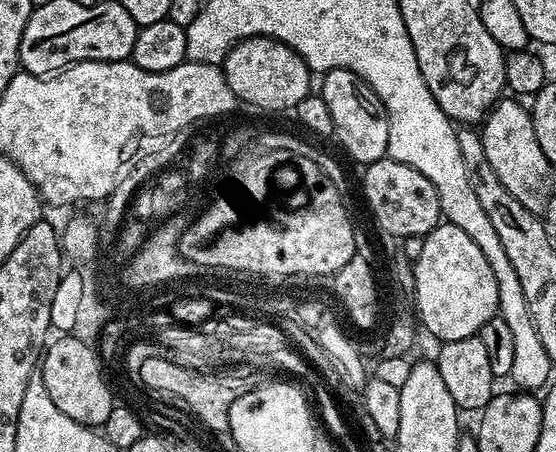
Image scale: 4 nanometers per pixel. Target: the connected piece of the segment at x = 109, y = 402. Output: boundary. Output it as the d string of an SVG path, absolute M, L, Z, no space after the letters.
M73 336L56 337L47 343L42 355L42 365L38 370L44 378L46 392L50 392L50 400L54 400L54 404L59 410L66 412L70 420L83 426L103 427L106 416L110 416L112 411L114 399L112 390L104 379L99 356L88 347L90 345L85 339Z

